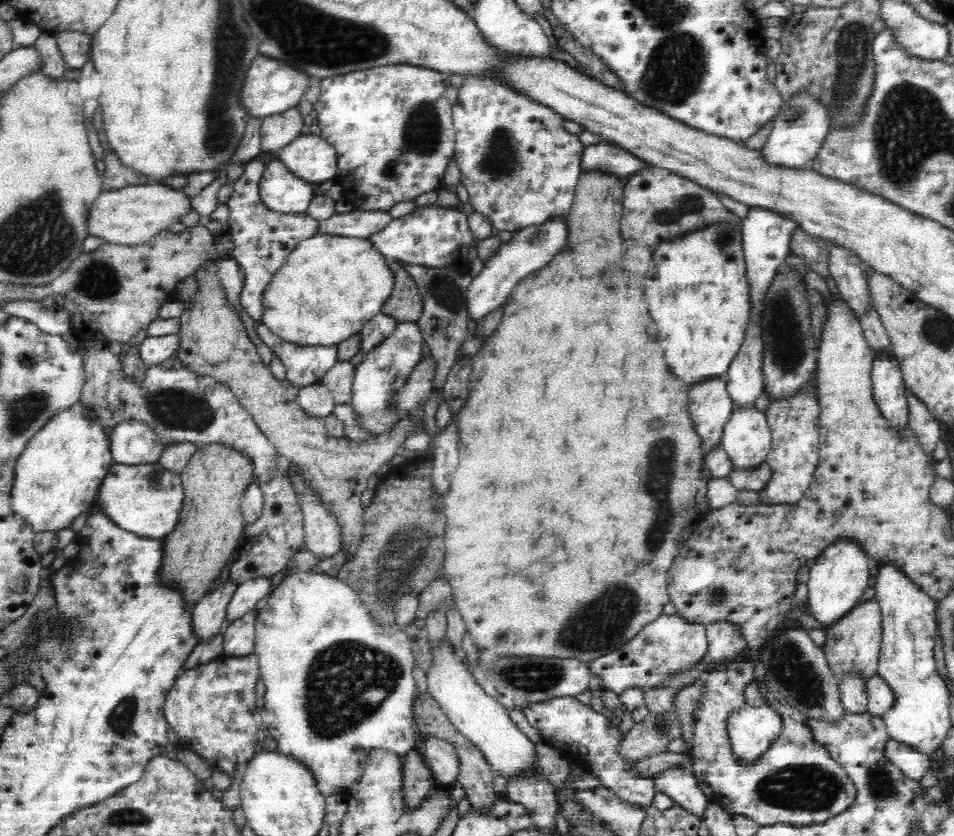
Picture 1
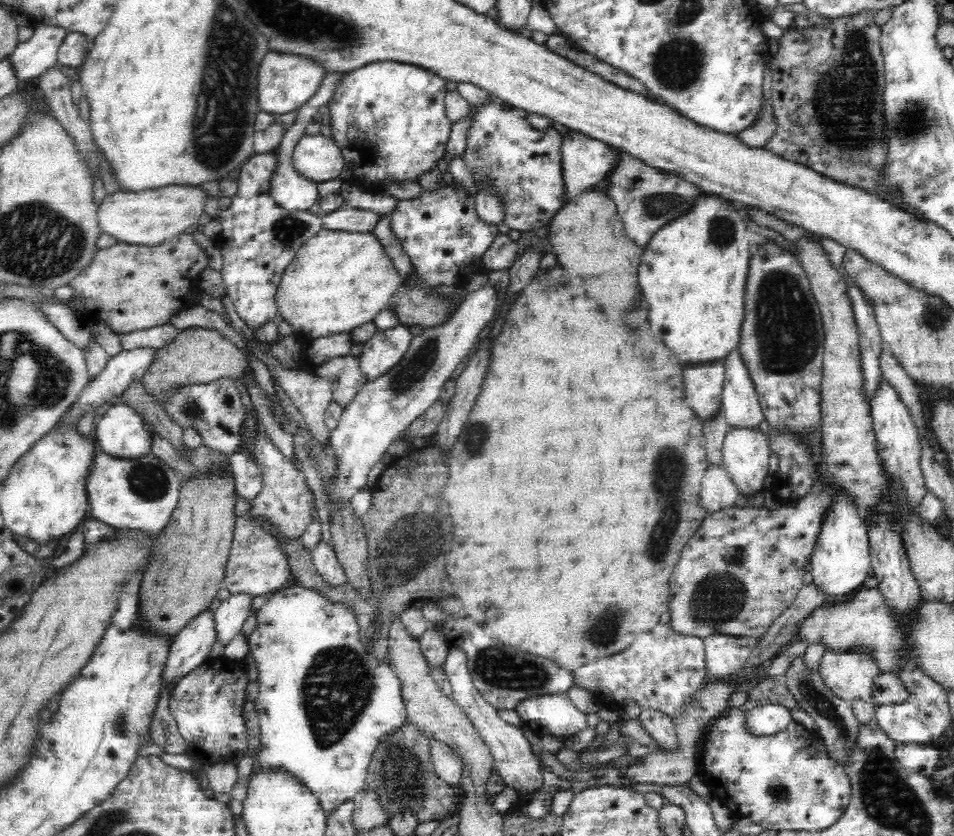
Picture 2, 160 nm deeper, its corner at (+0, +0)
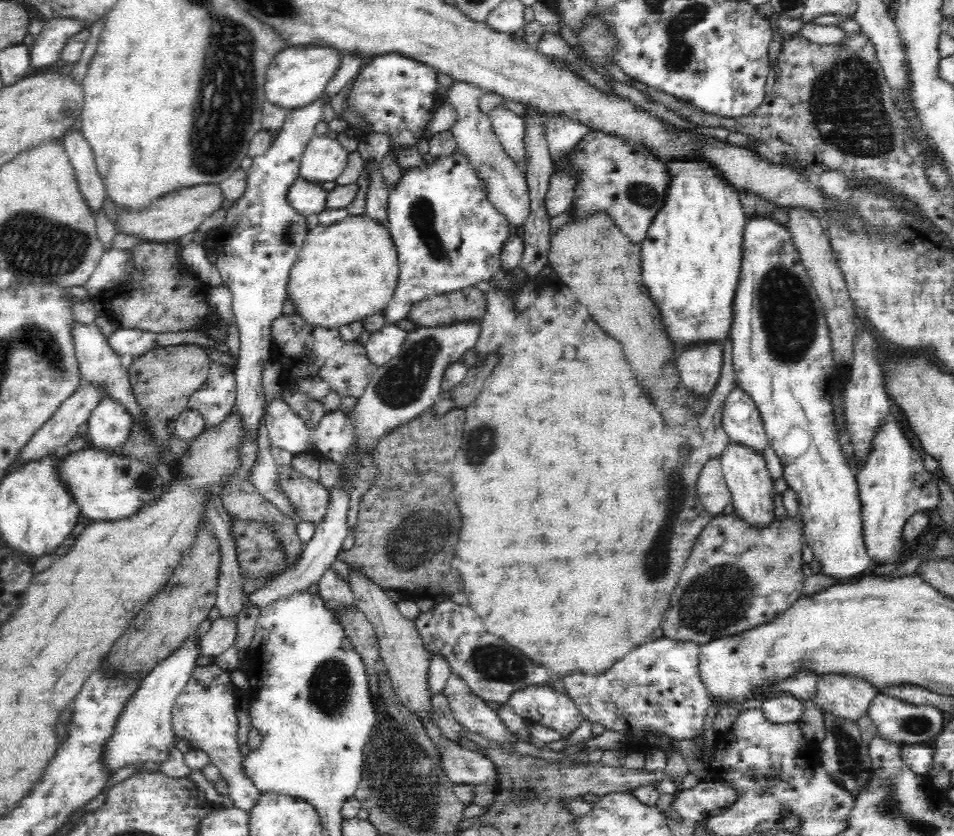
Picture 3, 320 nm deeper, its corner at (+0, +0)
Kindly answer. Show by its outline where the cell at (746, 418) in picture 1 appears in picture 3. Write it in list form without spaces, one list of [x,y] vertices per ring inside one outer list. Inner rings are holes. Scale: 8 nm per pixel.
[[[729,444],[718,457],[723,477],[731,494],[736,515],[751,525],[768,525],[774,516],[774,480],[770,477],[763,455],[746,445]]]

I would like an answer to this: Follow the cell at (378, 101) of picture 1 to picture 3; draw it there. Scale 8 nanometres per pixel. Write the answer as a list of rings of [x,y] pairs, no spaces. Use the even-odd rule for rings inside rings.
[[[398,52],[378,55],[354,82],[354,88],[348,96],[348,108],[368,120],[372,132],[390,134],[392,152],[400,150],[400,146],[412,148],[422,138],[422,130],[434,114],[432,102],[436,98],[436,74],[435,68]]]

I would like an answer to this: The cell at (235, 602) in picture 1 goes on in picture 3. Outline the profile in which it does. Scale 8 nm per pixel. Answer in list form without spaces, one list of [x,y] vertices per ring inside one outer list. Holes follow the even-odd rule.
[[[219,617],[199,642],[199,655],[215,657],[226,652],[236,638],[236,619]]]

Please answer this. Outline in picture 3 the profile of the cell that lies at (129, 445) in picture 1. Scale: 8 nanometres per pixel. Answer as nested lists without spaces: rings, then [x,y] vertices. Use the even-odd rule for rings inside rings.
[[[104,396],[86,421],[88,446],[113,452],[127,438],[132,416],[119,402]]]

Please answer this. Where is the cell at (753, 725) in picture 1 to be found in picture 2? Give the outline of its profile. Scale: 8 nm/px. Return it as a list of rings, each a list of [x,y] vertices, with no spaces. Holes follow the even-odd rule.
[[[781,704],[758,705],[745,712],[745,730],[754,736],[776,734],[793,722],[790,709]]]

